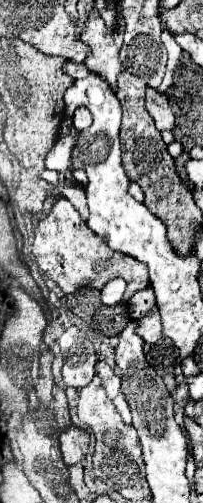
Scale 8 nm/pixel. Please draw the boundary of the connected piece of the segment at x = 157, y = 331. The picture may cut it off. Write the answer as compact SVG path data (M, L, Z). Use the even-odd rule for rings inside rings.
M152 309L150 315L140 319L138 335L150 345L154 345L154 341L162 339L162 319L158 317L158 309Z

